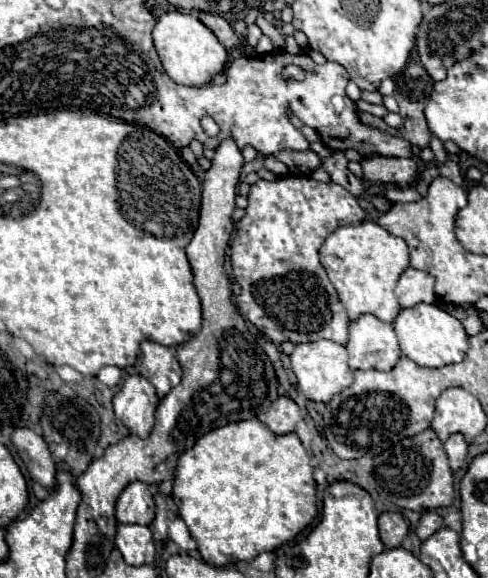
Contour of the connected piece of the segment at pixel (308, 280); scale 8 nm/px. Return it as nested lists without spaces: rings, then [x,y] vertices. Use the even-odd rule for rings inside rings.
[[[287,175],[277,181],[259,179],[251,185],[247,201],[249,205],[245,209],[245,217],[237,221],[237,231],[231,241],[231,267],[237,283],[241,285],[241,293],[237,297],[241,315],[277,345],[283,341],[307,343],[317,339],[329,339],[345,345],[349,319],[335,287],[319,263],[319,247],[335,229],[363,223],[365,211],[359,207],[357,197],[333,181],[321,183],[309,175]]]

